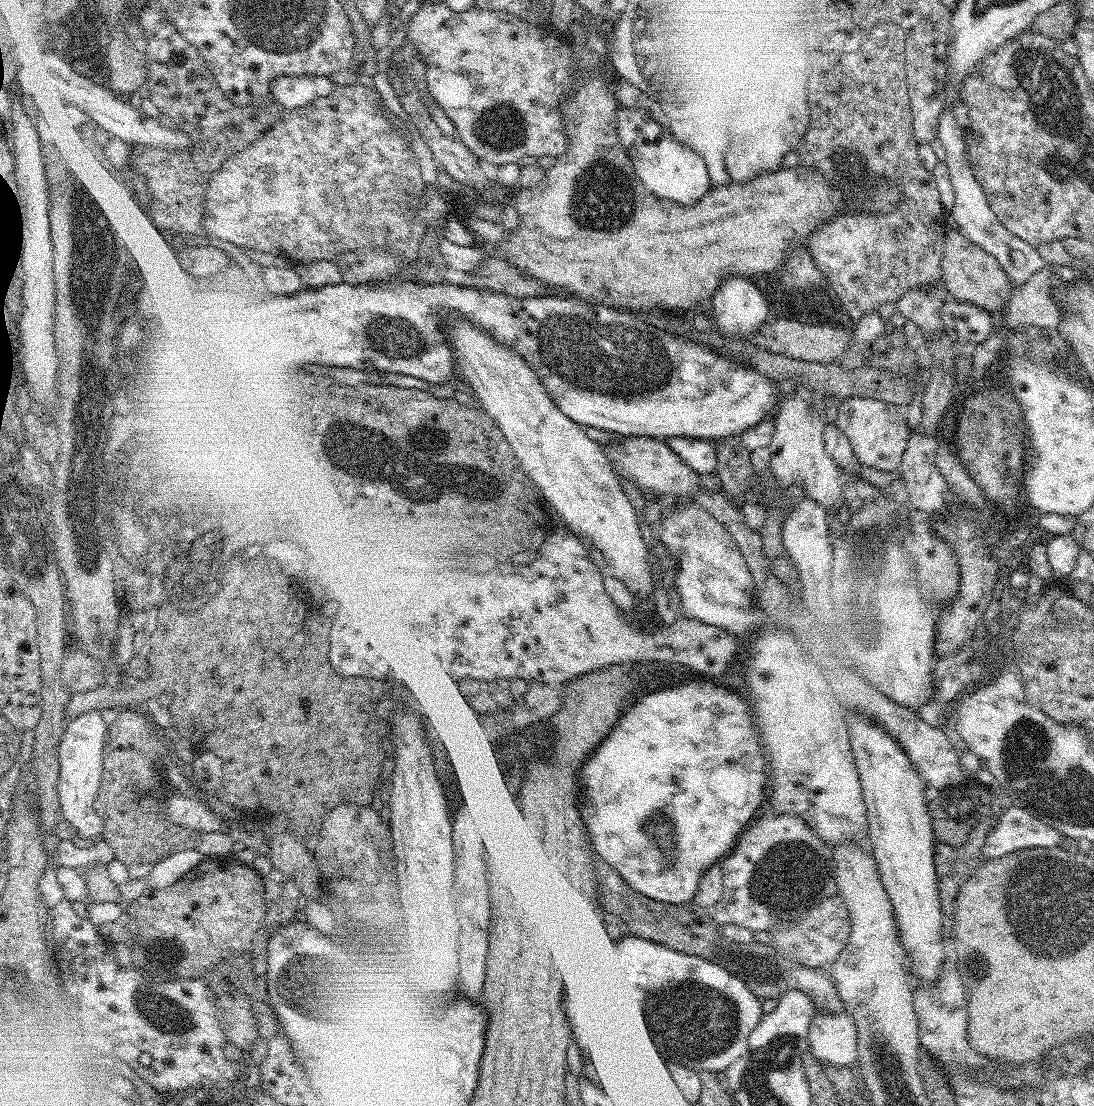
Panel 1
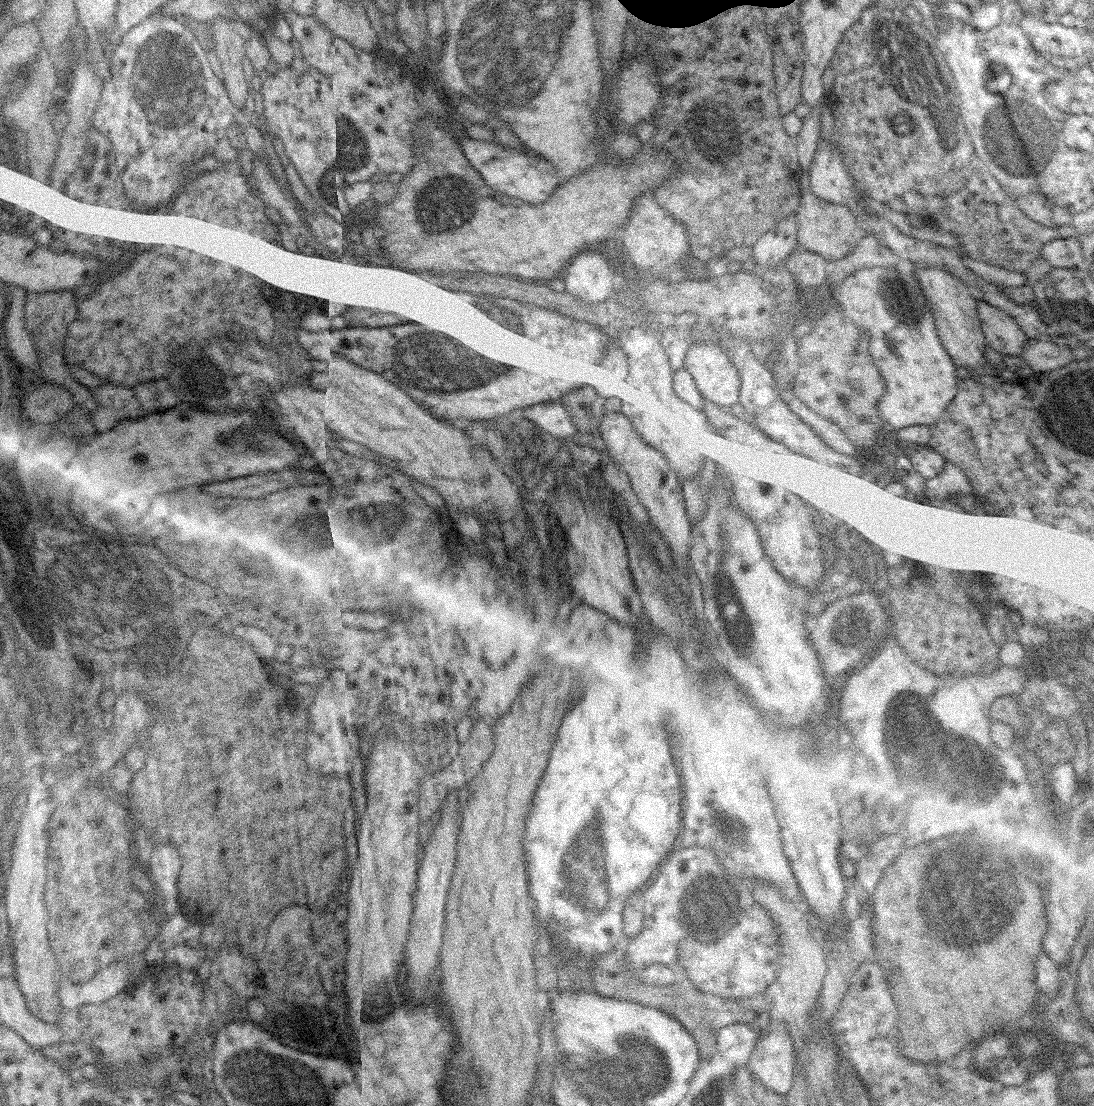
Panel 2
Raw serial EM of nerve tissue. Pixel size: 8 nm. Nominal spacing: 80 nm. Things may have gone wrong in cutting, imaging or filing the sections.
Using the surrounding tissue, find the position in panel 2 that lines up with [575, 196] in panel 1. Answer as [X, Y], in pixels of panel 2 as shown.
[418, 204]

